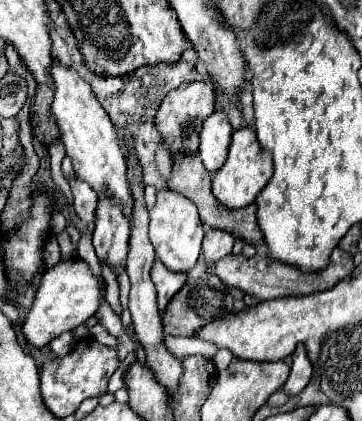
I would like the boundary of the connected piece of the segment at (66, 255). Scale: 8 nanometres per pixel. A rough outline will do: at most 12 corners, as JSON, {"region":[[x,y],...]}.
{"region":[[66,231],[56,236],[62,259],[76,256],[70,237]]}

